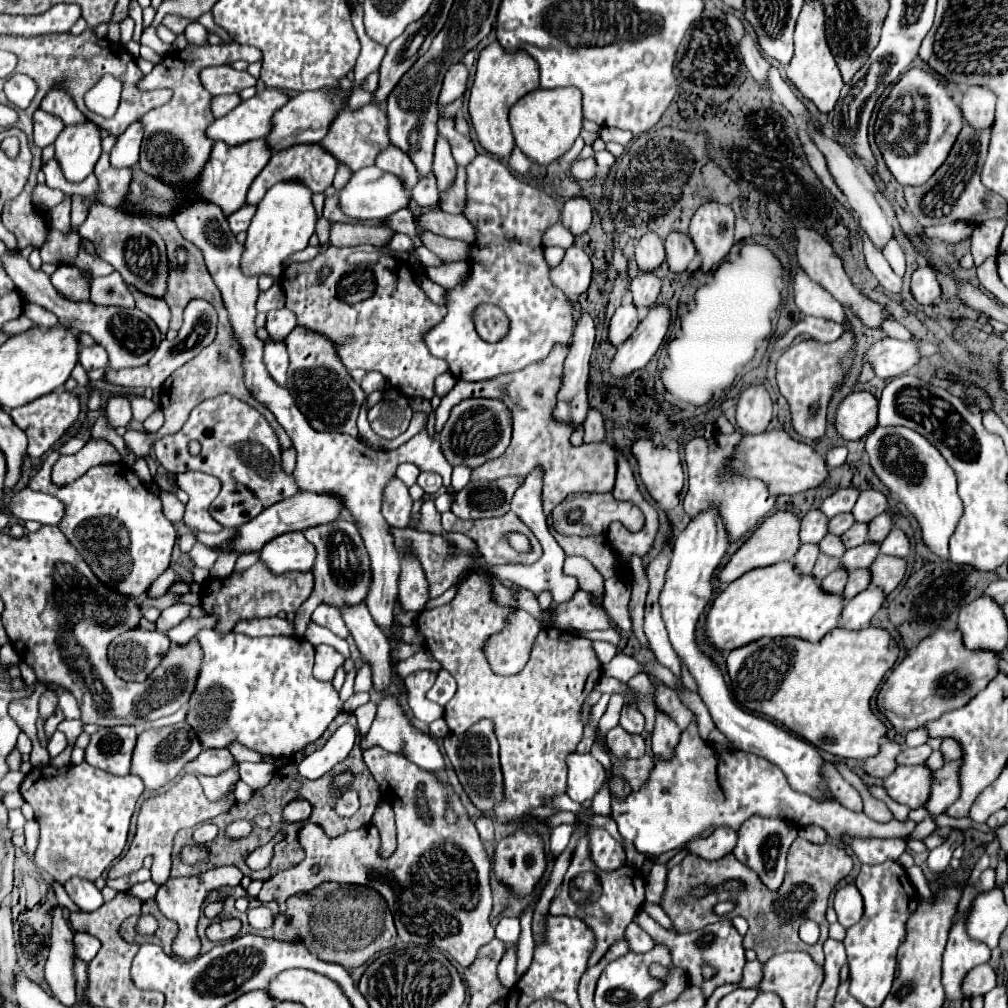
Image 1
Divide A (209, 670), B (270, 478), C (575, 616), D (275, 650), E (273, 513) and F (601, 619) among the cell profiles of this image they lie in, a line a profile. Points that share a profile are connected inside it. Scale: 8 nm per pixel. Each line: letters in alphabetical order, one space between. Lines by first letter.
A D
B
C F
E

